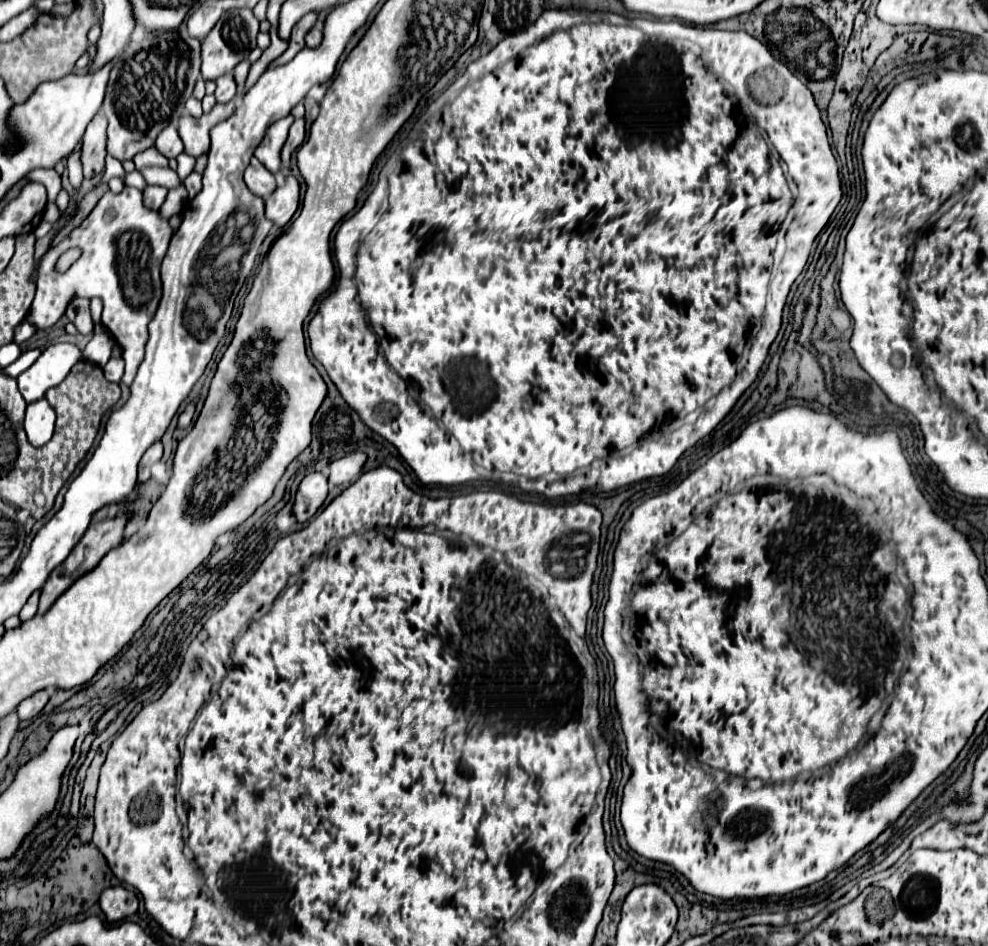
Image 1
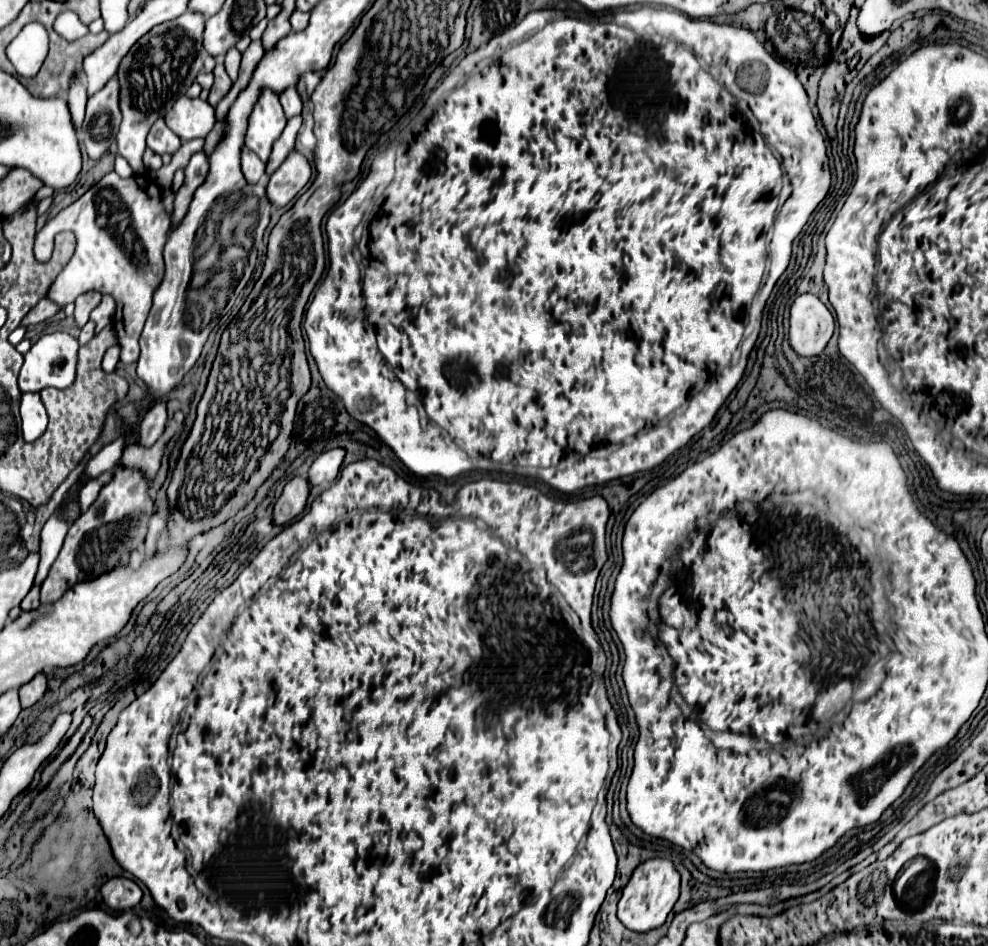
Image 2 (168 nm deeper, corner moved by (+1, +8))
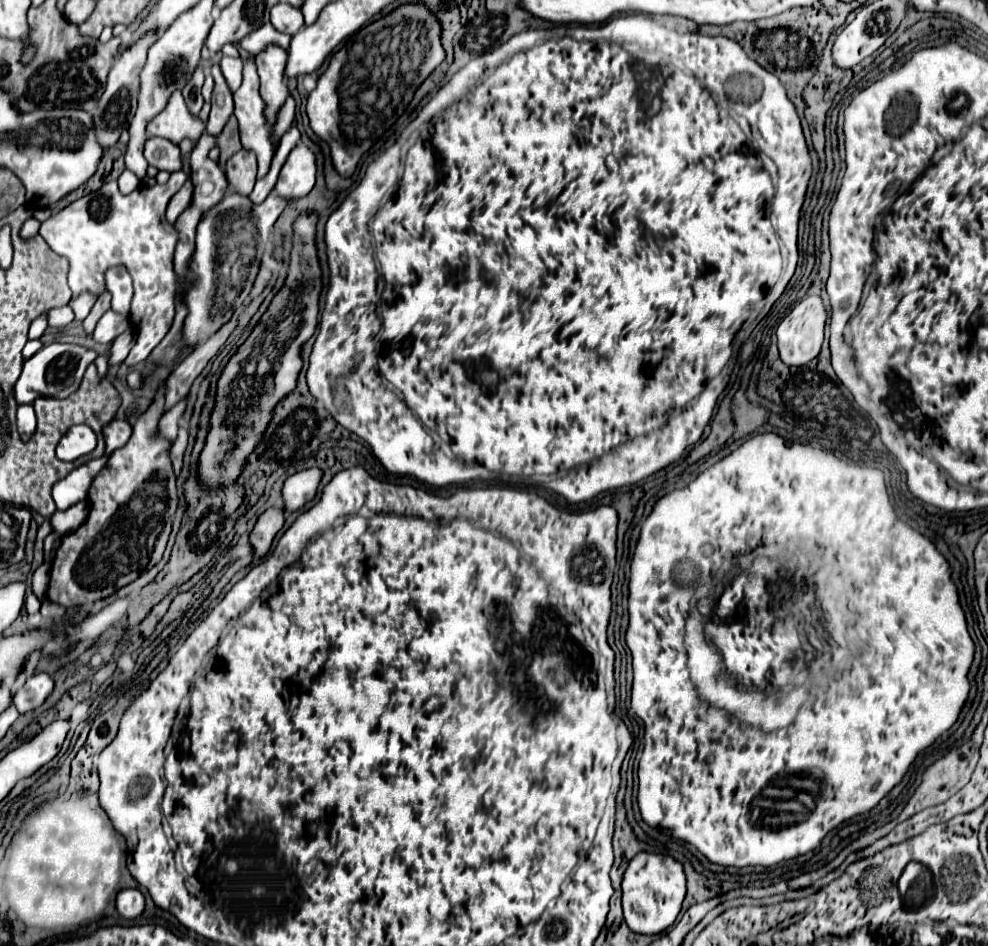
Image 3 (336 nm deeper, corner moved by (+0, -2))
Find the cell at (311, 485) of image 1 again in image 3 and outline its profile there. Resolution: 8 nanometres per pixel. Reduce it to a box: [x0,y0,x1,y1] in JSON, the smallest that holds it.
[251,507,285,559]

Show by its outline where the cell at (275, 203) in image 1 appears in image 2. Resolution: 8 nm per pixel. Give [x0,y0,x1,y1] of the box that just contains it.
[266,151,312,207]

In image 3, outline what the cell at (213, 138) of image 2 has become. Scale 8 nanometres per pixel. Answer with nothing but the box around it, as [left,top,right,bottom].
[217,115,241,171]

